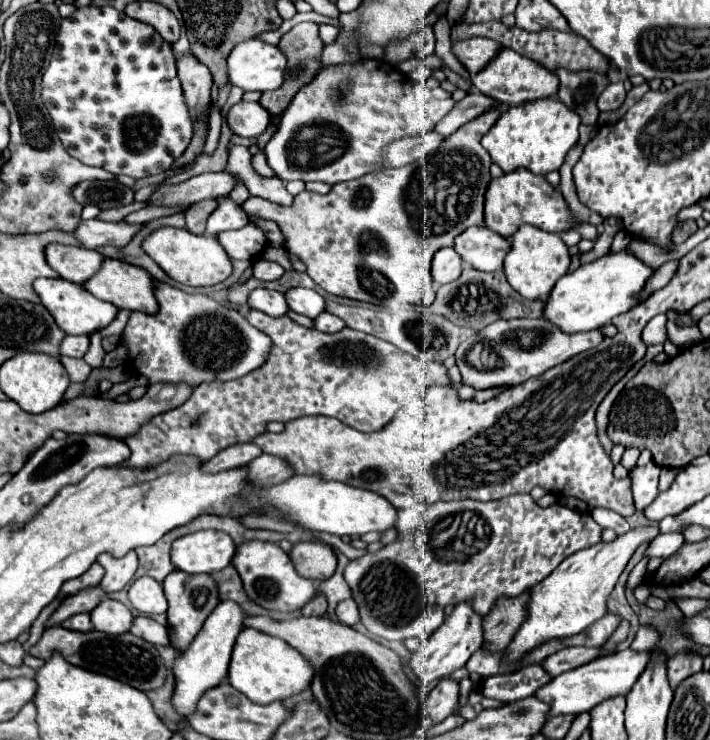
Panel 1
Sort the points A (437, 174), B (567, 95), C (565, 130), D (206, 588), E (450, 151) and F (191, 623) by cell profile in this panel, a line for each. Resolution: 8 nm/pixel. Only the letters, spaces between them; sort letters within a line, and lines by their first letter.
A E
B
C
D F

